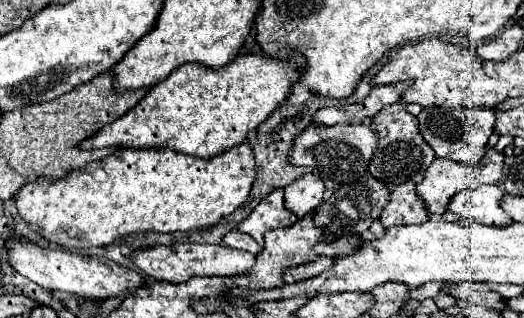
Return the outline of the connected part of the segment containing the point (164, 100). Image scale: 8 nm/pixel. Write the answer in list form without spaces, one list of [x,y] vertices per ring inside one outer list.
[[[246,54],[218,70],[200,64],[182,64],[166,80],[152,86],[120,120],[104,126],[94,138],[80,142],[80,150],[170,148],[200,158],[218,156],[232,146],[244,144],[248,134],[286,100],[302,62],[302,56],[296,56],[290,62],[280,62],[260,54]]]

